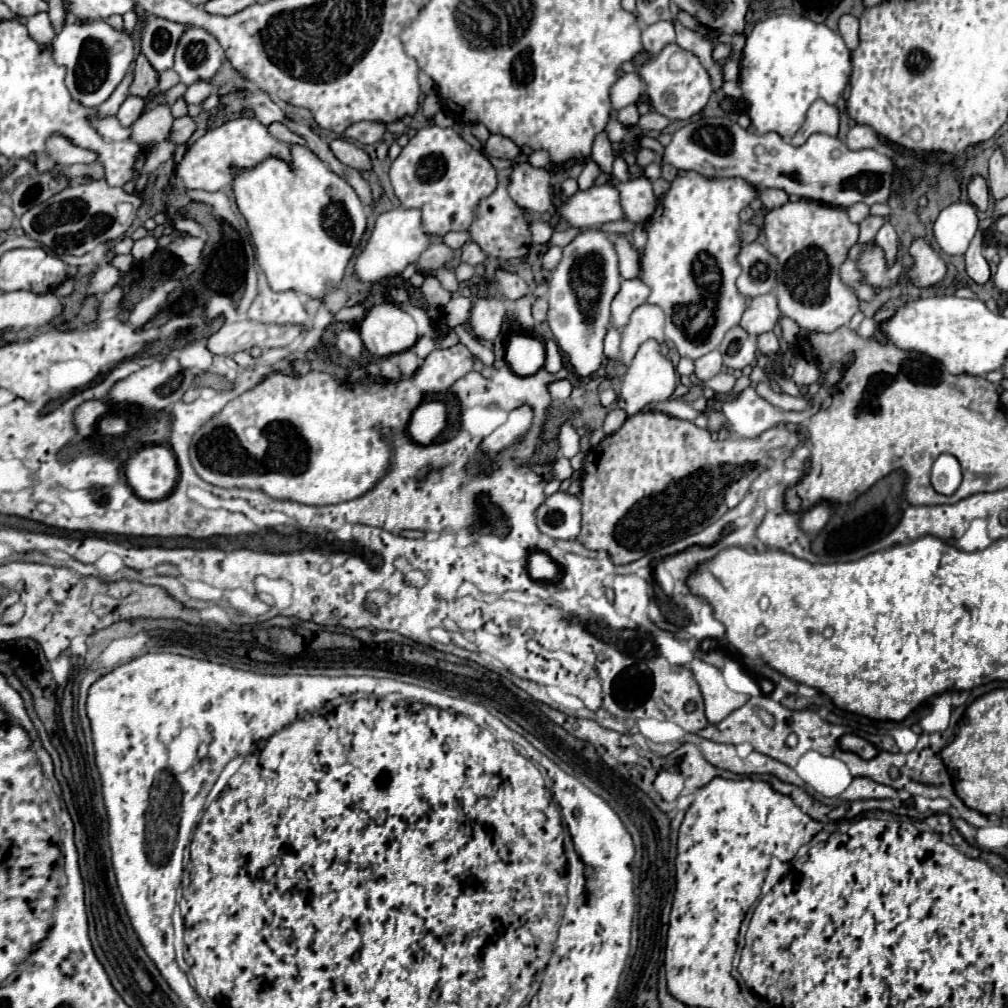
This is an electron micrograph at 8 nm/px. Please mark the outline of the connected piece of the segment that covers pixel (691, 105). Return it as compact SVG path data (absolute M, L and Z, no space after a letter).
M677 43L667 45L657 57L653 57L649 63L645 63L639 69L639 75L643 77L643 81L647 85L647 95L649 95L651 105L653 105L653 109L657 113L665 115L671 121L675 121L675 119L691 119L693 115L701 113L701 109L707 105L713 87L705 67L701 65L701 61L697 61L695 53L685 55L687 65L681 71L671 71L669 69L669 59L671 59L673 53L685 53L685 51Z

